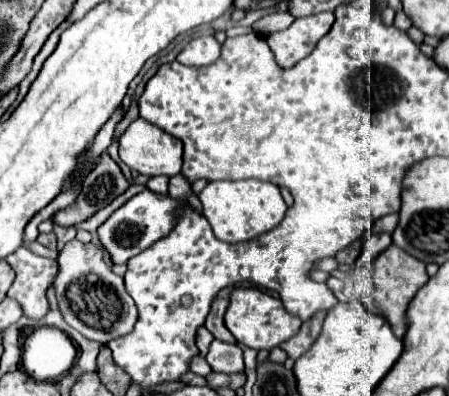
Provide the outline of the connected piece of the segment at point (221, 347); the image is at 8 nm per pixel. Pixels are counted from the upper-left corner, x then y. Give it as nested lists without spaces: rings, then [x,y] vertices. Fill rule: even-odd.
[[[221,340],[211,342],[207,362],[215,372],[235,374],[235,372],[245,370],[241,348],[237,344],[227,344],[227,342],[221,342]]]

